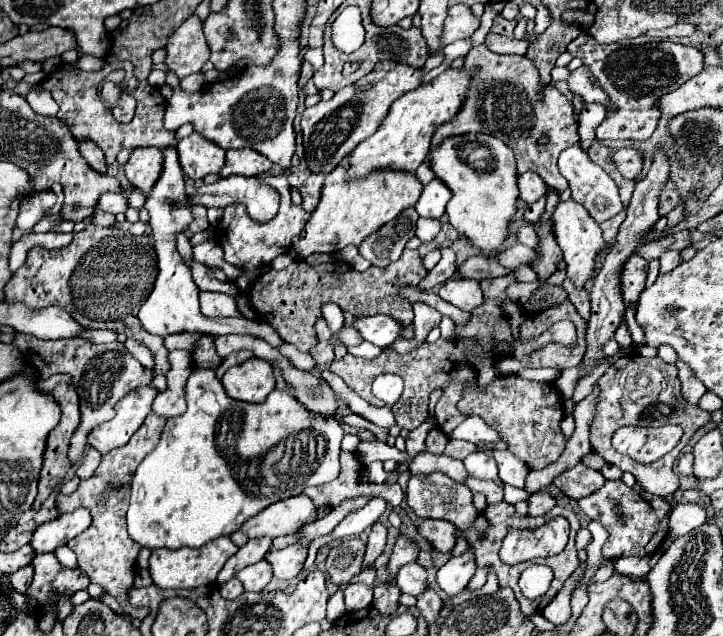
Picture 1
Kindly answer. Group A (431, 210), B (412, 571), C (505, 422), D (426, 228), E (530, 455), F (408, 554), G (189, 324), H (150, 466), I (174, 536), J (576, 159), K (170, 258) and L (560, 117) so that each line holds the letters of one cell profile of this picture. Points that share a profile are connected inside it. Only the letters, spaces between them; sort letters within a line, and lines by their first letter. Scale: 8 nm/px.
A
B
C E
D
F
G K
H I
J
L

